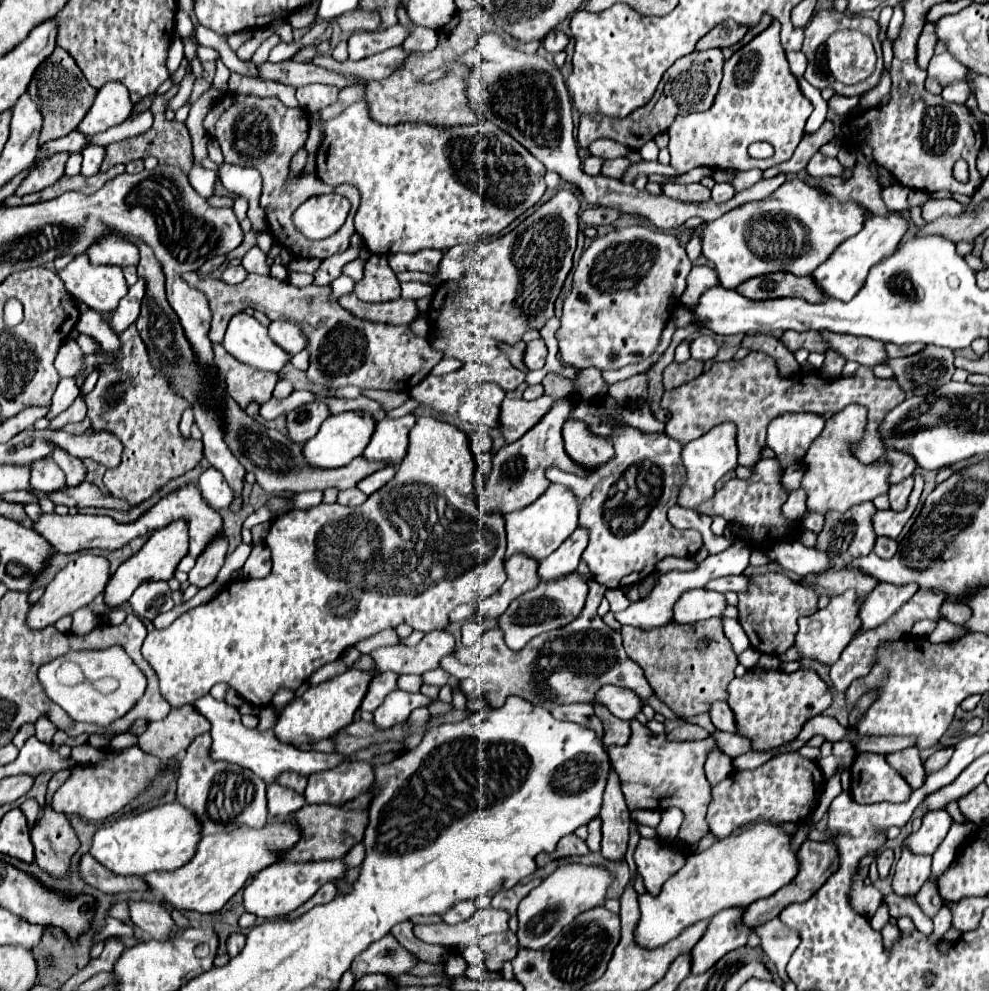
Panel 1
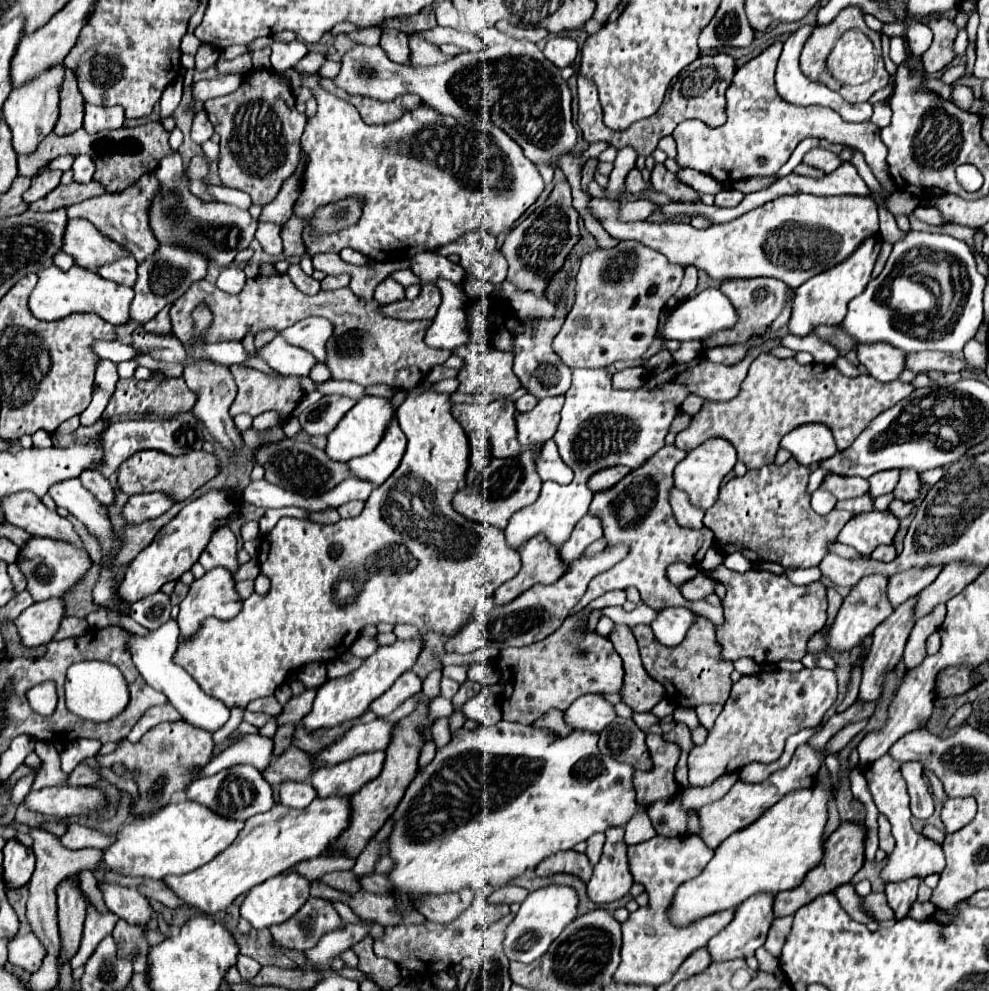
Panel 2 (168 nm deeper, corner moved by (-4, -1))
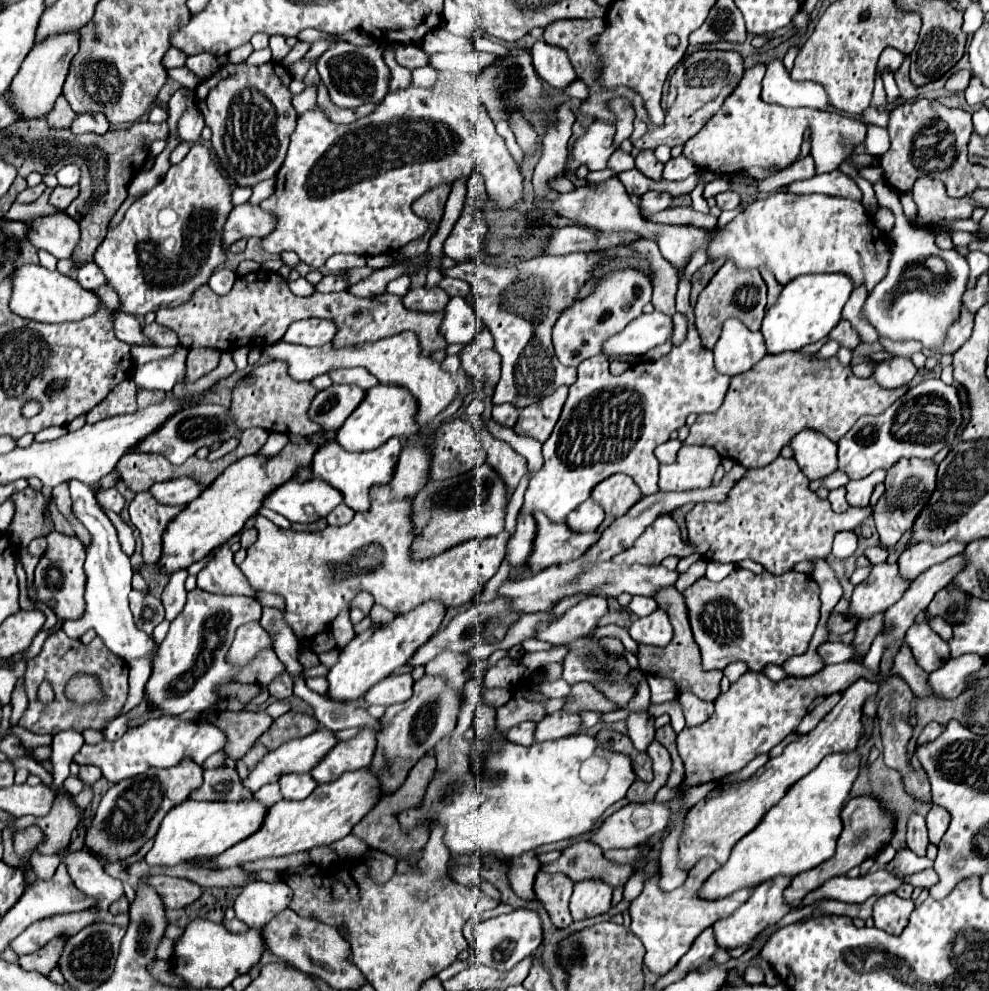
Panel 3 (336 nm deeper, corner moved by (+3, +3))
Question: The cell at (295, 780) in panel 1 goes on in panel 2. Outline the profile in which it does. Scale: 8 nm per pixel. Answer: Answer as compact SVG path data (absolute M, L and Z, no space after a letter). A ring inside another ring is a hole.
M290 746L282 756L278 756L278 760L272 762L272 766L268 770L262 772L262 776L270 782L270 784L282 784L286 780L308 780L308 776L314 772L314 766L310 760L310 752L298 750L296 746Z

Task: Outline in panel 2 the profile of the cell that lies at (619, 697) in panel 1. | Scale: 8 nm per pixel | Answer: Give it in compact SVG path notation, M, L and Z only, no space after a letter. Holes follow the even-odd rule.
M590 692L582 694L574 700L574 704L566 710L566 722L574 730L590 730L600 732L604 726L618 718L614 704L604 698L604 694Z

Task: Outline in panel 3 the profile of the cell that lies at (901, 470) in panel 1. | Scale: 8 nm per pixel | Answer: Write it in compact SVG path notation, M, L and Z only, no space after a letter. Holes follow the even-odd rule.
M875 470L875 472L869 474L867 478L851 480L851 482L847 484L847 504L849 504L849 506L859 506L859 508L867 506L875 484L879 484L879 482L883 482L883 480L885 480L885 470Z

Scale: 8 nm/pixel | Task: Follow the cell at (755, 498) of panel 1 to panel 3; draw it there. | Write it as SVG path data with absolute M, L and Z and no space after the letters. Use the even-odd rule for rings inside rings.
M777 458L769 466L747 470L747 474L733 486L729 498L721 504L695 504L695 508L685 516L689 542L695 546L695 552L701 554L705 562L741 562L743 558L751 558L759 562L767 572L781 576L797 562L809 558L827 558L831 554L833 536L843 530L855 530L861 522L871 516L871 506L867 508L849 508L847 512L835 514L827 500L821 500L815 492L809 490L809 480L799 470L795 458Z

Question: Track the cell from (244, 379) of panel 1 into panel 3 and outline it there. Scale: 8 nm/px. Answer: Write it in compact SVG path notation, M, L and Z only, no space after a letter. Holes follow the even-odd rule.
M269 362L263 366L257 366L253 374L233 390L233 402L231 402L231 414L235 422L241 428L263 428L269 432L281 432L281 434L301 434L311 436L315 432L321 432L321 426L313 422L307 414L311 406L311 398L315 398L317 390L309 382L297 382L287 374L287 366L283 362Z

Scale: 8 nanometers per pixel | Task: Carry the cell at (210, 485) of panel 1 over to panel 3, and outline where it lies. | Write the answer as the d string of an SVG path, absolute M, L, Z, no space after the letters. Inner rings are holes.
M313 478L311 482L285 482L267 496L265 506L279 512L289 522L309 524L325 518L341 502L343 496L339 496L339 490Z

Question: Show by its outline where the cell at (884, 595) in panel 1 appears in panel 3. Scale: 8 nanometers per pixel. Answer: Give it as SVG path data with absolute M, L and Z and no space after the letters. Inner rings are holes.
M917 542L911 544L901 556L899 556L899 570L901 576L915 580L921 572L927 568L941 564L943 560L961 554L965 550L963 542L945 542L945 544L931 544L931 542Z

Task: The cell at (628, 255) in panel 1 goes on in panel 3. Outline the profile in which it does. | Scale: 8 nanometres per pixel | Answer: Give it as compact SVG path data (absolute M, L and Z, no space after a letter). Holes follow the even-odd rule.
M619 270L597 282L595 292L589 298L577 300L567 308L553 328L555 356L563 366L579 366L579 362L601 354L601 344L619 334L631 320L635 320L643 306L651 302L651 282L637 270Z

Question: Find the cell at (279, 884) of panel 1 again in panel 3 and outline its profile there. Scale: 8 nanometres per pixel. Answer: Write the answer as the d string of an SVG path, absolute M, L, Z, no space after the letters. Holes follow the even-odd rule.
M249 882L235 898L235 918L249 928L263 928L271 918L289 906L291 888L279 882Z

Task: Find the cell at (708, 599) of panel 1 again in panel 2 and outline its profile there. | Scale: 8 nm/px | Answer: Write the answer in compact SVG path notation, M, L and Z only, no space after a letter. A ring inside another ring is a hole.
M672 606L666 608L658 614L658 618L650 624L654 630L654 636L666 644L666 646L676 646L684 640L686 632L690 630L690 626L696 622L696 618L700 618L696 612L692 612L690 608L684 606Z

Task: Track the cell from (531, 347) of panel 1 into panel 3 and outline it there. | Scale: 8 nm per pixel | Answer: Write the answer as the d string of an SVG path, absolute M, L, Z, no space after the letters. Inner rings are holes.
M567 254L567 256L537 256L513 266L489 266L477 260L455 264L445 270L445 276L465 280L477 304L479 320L495 338L495 350L501 356L501 380L495 386L491 402L525 408L553 394L559 386L571 386L577 370L557 362L551 344L551 330L571 302L577 300L581 286L591 272L603 262L601 254Z

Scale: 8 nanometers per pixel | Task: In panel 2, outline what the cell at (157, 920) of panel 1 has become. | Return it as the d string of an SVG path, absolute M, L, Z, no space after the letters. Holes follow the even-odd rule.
M100 882L98 886L104 892L104 900L110 912L118 914L126 922L142 922L142 926L148 926L154 910L150 906L150 900L136 888L124 888L108 882Z

